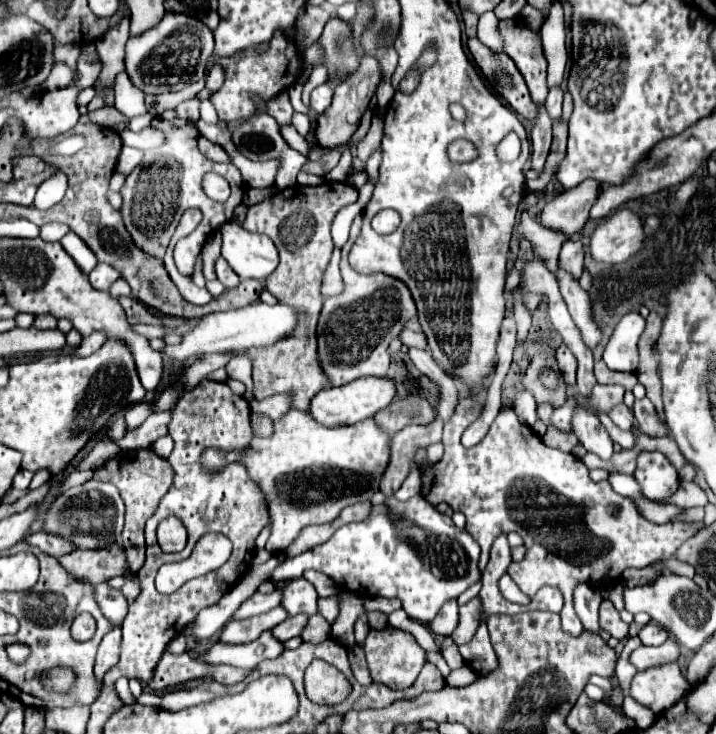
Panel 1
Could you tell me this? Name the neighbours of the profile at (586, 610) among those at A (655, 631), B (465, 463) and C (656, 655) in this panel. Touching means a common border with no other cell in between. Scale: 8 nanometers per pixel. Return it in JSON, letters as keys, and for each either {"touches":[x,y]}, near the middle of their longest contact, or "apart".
{"A":"apart","B":{"touches":[573,603]},"C":"apart"}

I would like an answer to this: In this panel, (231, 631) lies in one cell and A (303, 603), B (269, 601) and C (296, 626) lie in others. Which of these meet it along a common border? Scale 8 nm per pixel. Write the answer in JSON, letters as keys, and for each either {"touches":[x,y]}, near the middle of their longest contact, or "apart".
{"A":{"touches":[284,609]},"B":{"touches":[256,614]},"C":{"touches":[278,624]}}

